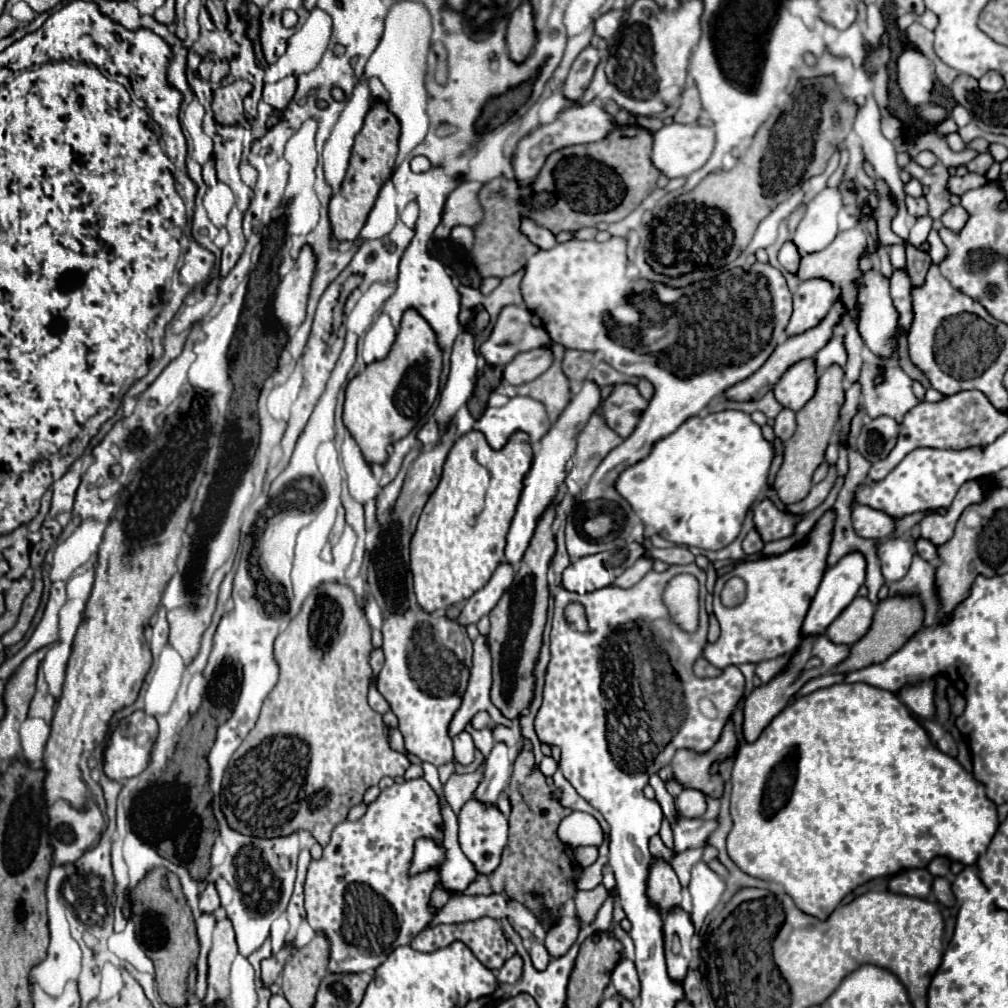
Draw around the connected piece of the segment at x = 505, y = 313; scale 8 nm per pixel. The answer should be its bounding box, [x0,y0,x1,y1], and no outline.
[479,306,549,368]

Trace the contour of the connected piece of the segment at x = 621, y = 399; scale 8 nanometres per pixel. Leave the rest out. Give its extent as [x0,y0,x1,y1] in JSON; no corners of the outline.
[601,384,647,438]

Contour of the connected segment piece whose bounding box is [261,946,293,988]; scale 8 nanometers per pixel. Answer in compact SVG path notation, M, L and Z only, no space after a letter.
M285 946L279 954L267 958L261 962L261 982L265 984L265 988L269 988L271 984L275 984L275 980L279 978L283 966L285 966L285 960L289 958L289 954L293 952L291 946Z

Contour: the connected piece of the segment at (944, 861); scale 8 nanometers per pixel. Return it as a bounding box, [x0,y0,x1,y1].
[927,858,951,876]

